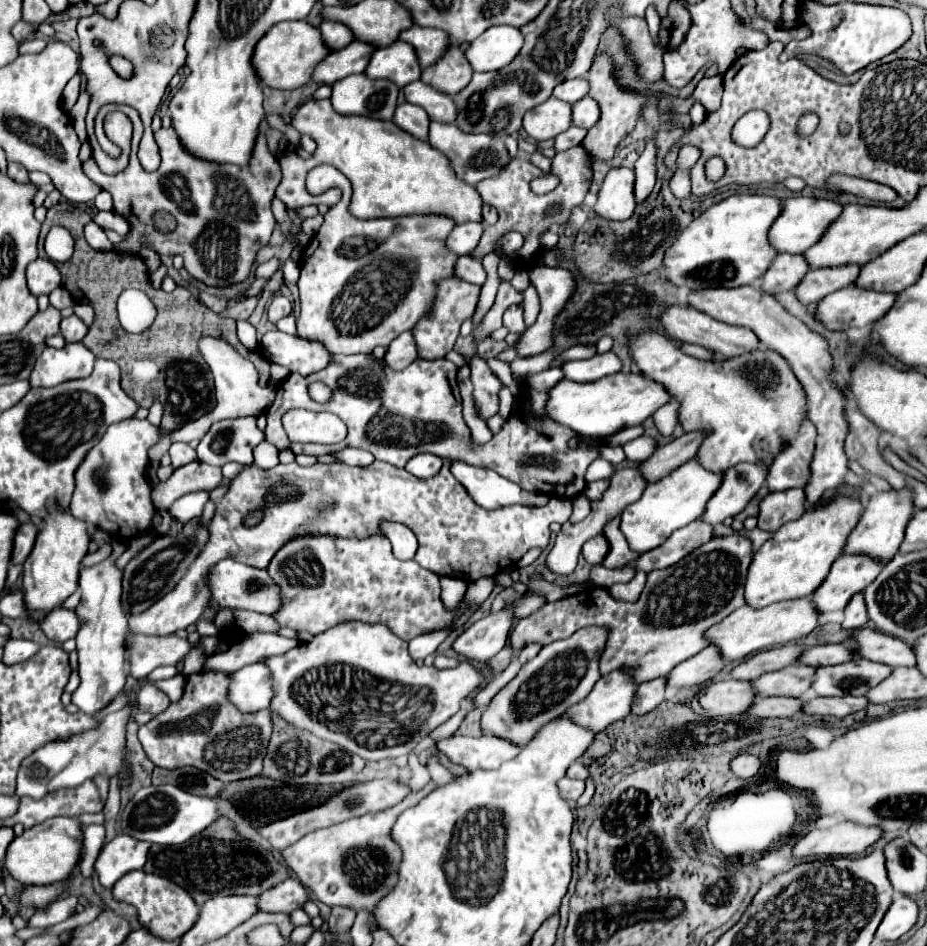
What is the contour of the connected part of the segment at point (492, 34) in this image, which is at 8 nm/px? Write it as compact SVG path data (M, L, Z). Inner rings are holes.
M489 27L465 49L465 59L473 71L499 71L509 65L523 45L517 27Z

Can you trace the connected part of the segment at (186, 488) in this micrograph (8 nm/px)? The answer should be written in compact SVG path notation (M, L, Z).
M193 461L189 465L175 469L165 483L159 483L153 489L153 503L157 505L157 509L169 509L171 503L185 493L199 491L199 489L213 491L221 483L221 479L223 475L219 467Z

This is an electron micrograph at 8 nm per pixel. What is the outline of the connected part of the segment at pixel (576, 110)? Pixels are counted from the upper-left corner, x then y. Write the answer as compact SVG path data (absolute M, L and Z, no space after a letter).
M583 97L581 101L573 103L573 125L591 129L599 121L599 107L591 97Z

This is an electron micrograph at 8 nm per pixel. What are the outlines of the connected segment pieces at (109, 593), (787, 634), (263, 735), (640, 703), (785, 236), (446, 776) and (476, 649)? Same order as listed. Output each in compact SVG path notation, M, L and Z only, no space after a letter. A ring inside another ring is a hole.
M115 539L111 555L93 565L83 567L79 573L81 587L81 603L75 613L81 621L81 629L77 633L77 651L79 651L79 675L81 685L73 693L73 705L77 705L83 713L93 715L103 709L123 687L127 679L125 671L125 637L127 637L127 613L121 609L121 569L117 567L117 557L129 547L127 541Z
M809 597L773 603L763 609L753 609L753 607L743 605L741 609L735 609L731 615L727 615L723 621L719 621L717 625L709 627L709 633L705 633L705 637L709 637L709 645L713 645L713 647L717 647L717 651L721 651L725 661L741 661L747 655L761 651L761 649L751 649L751 647L769 647L771 649L771 647L791 643L791 641L811 633L817 625L817 615L819 613L815 611Z
M223 673L191 675L185 685L185 699L171 703L164 712L159 714L159 721L149 721L139 727L139 741L147 757L157 767L177 769L177 767L191 765L209 773L215 779L221 779L223 783L255 777L261 773L261 761L265 757L265 749L271 737L271 713L259 711L255 715L245 715L237 711L227 701L227 685L229 685L229 675L223 675Z
M653 679L647 683L641 683L637 687L637 697L633 697L633 705L631 705L631 713L633 715L645 715L651 709L655 709L665 695L665 679Z
M791 197L783 201L781 215L769 229L769 245L777 249L777 253L803 253L809 249L829 227L829 221L835 221L841 213L841 205L833 199L815 199L815 197Z
M432 757L431 759L429 759L427 763L427 770L431 776L431 779L437 785L447 784L456 778L454 775L449 773L447 769L439 764L437 757Z
M509 611L487 615L465 629L453 643L453 649L471 663L487 663L507 643L511 625L513 615Z

